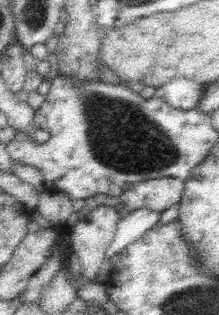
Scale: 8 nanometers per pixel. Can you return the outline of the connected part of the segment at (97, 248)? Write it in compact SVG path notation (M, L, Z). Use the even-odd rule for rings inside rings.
M102 205L80 217L70 229L71 250L79 258L83 277L96 279L120 220L115 207Z

